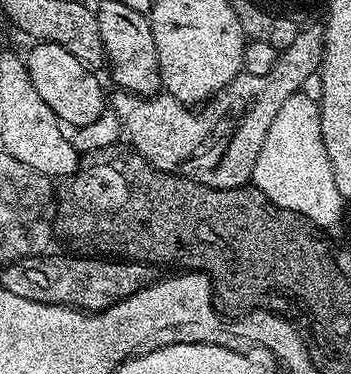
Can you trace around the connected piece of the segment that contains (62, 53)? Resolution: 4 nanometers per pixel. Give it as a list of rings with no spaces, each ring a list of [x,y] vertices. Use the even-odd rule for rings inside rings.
[[[36,42],[26,53],[29,78],[41,95],[42,101],[54,112],[60,122],[72,124],[73,129],[89,126],[106,111],[106,92],[93,69],[87,68],[70,50],[62,50],[62,46]]]

